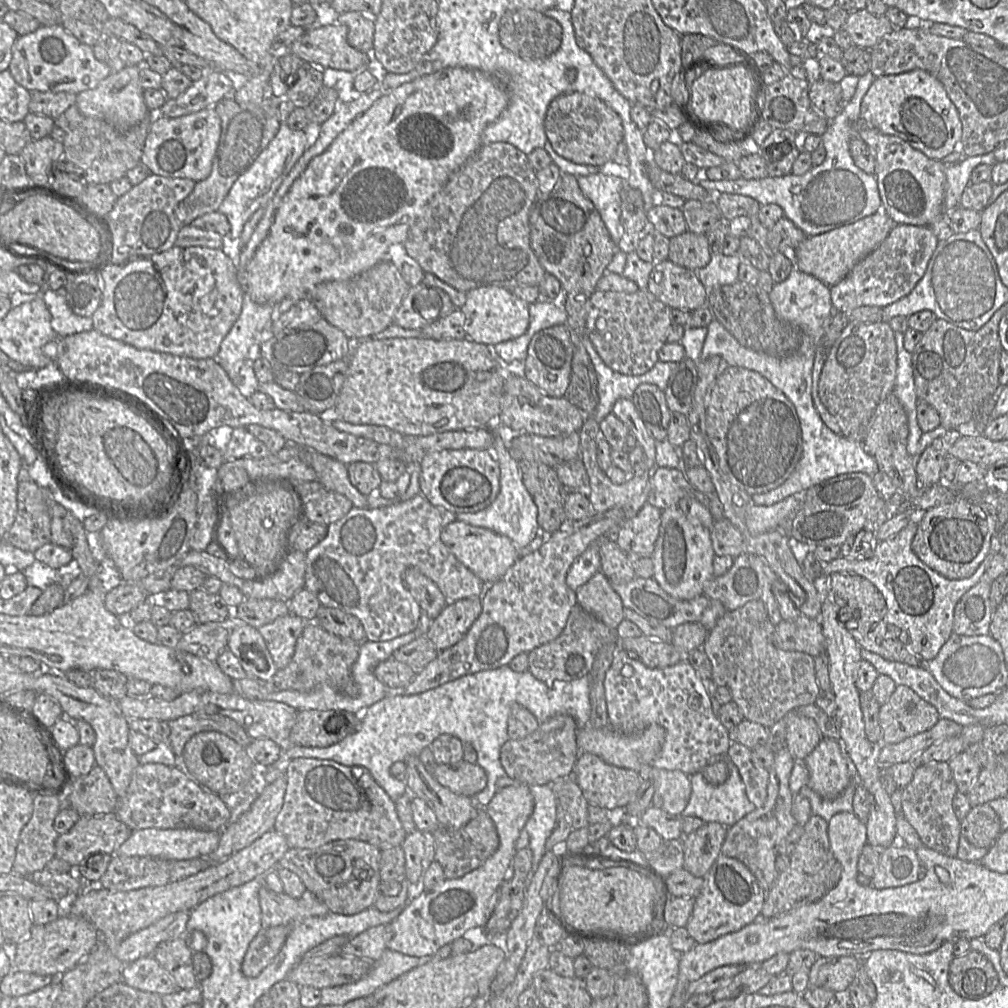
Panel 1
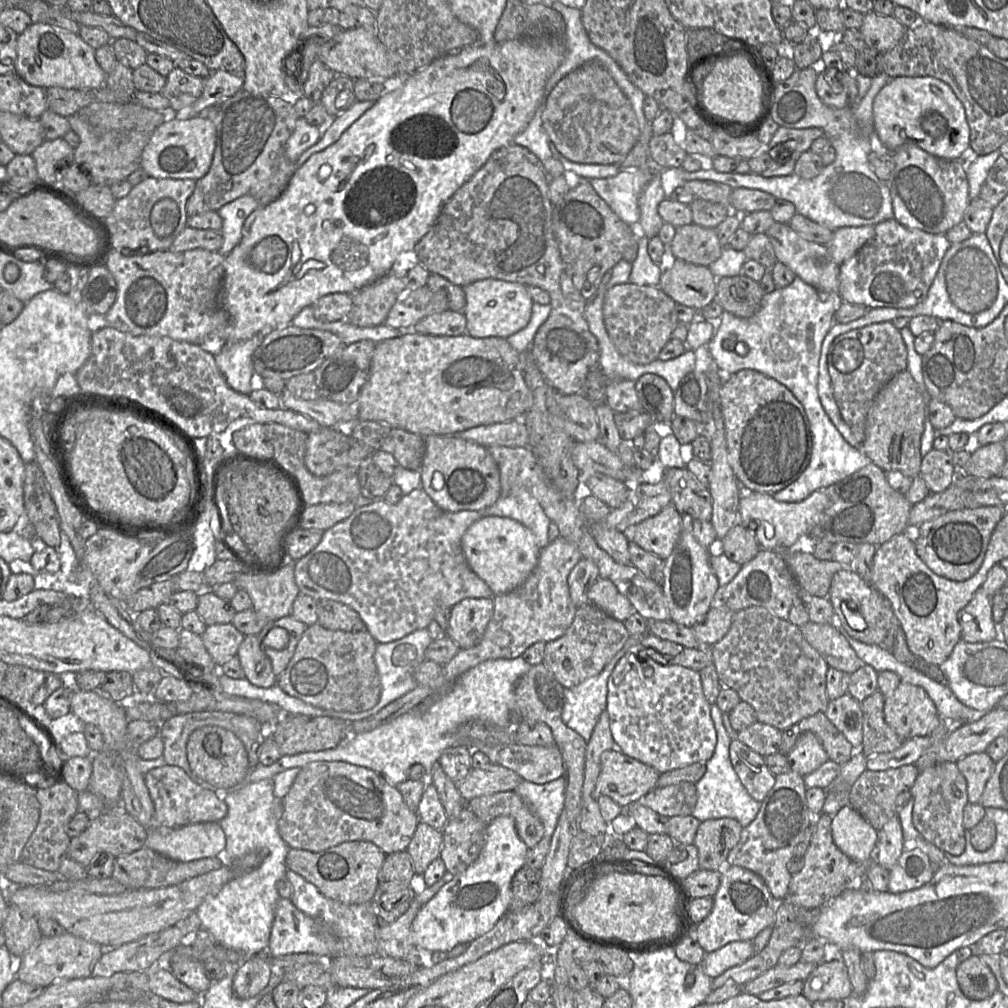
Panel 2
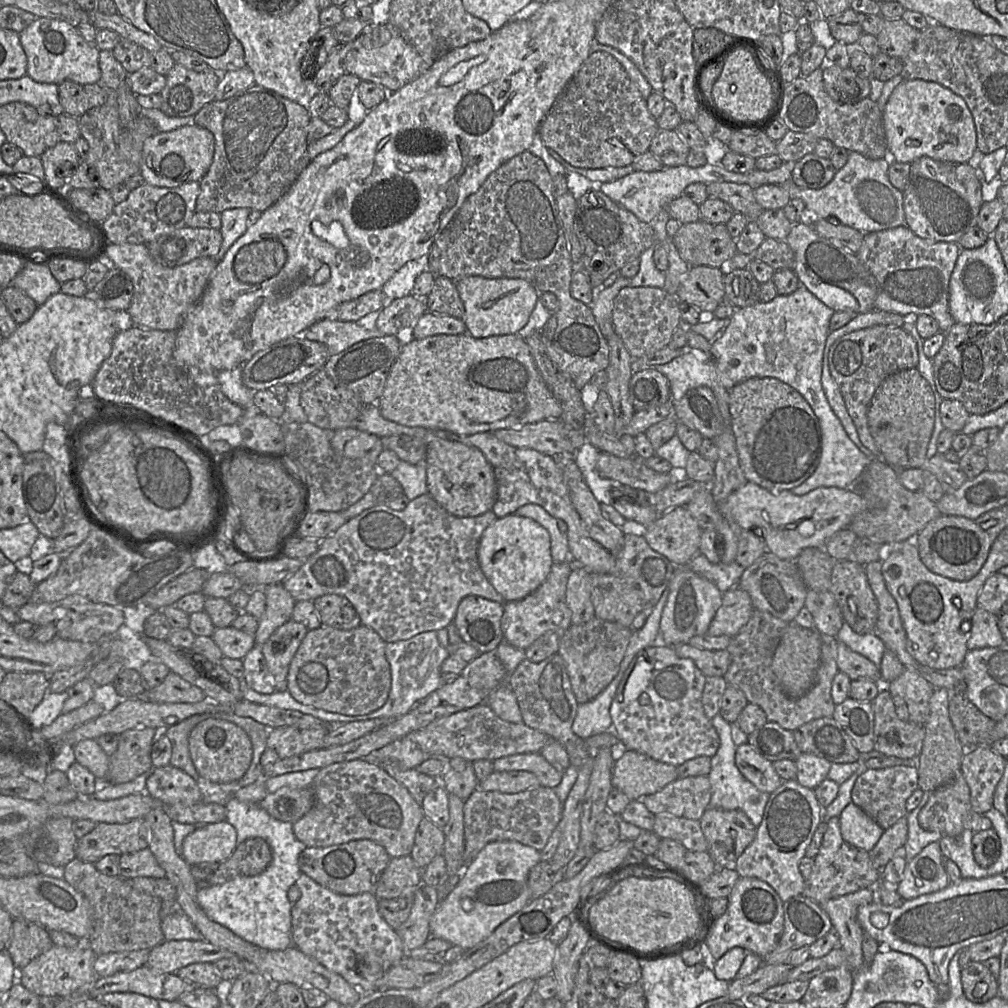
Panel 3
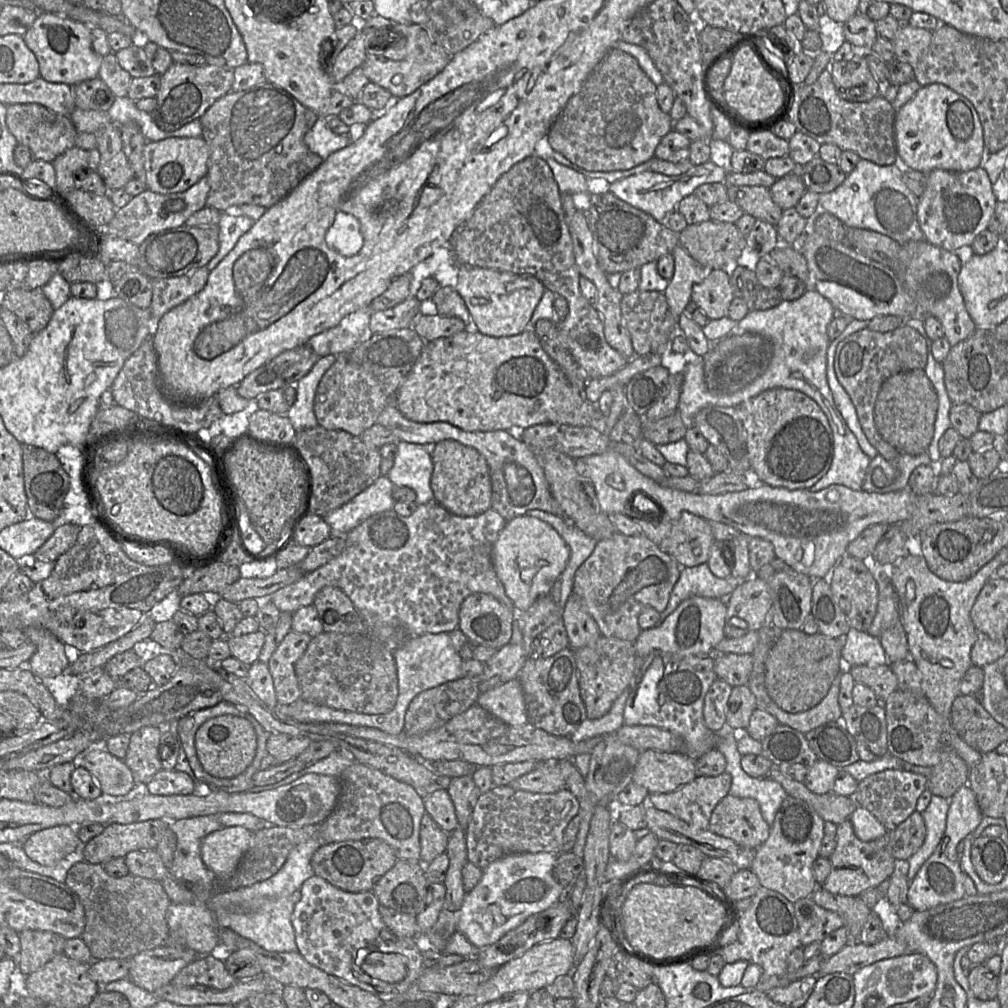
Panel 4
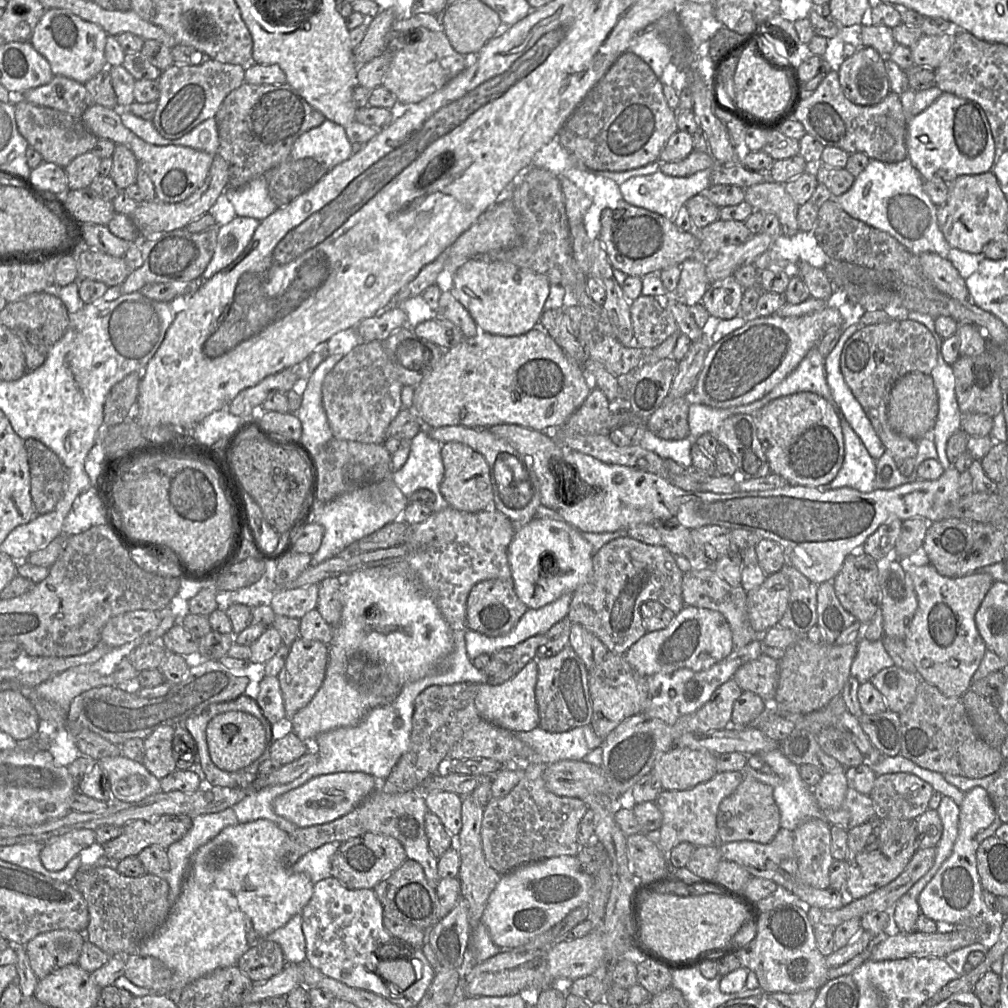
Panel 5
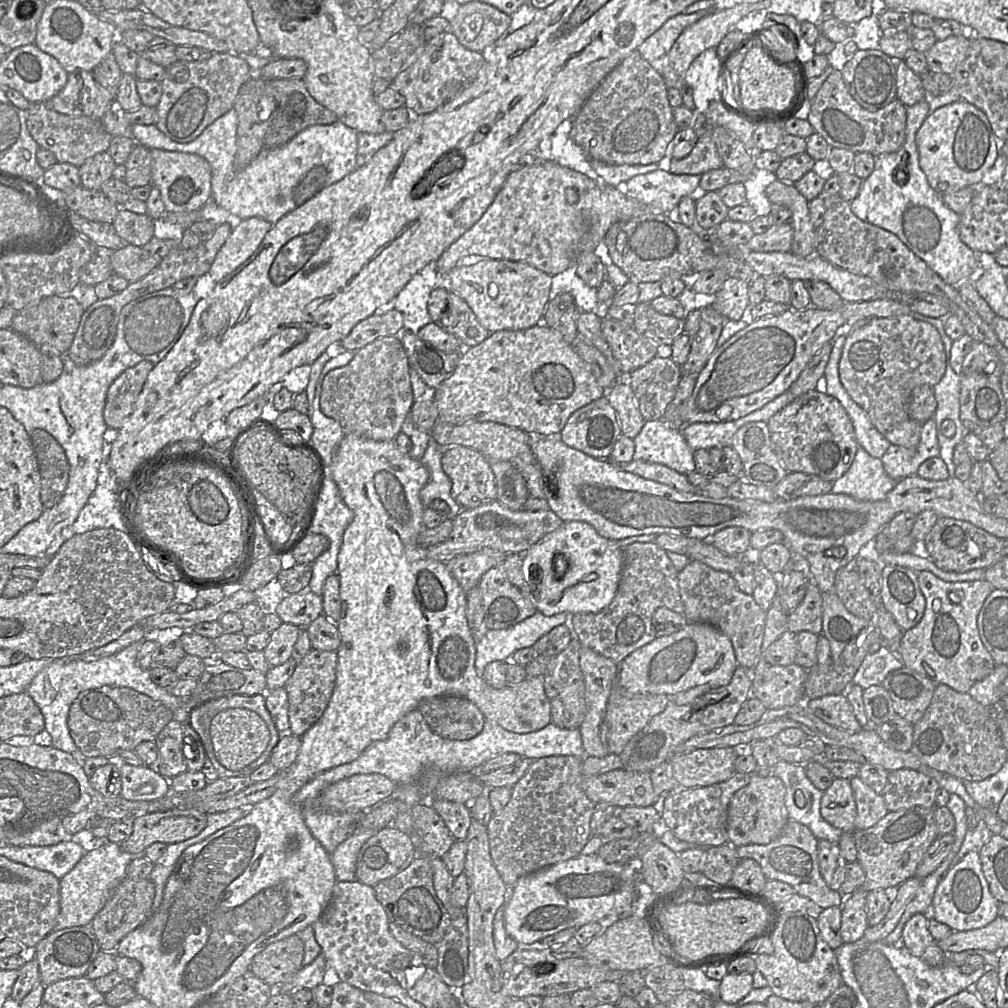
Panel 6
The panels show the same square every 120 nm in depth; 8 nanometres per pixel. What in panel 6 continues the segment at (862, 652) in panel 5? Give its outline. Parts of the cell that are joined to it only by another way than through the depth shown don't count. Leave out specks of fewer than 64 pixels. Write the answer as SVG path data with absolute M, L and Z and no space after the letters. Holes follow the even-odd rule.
M881 646L875 653L868 653L859 666L852 683L867 689L873 685L881 685L887 675L904 667L900 657L886 646Z

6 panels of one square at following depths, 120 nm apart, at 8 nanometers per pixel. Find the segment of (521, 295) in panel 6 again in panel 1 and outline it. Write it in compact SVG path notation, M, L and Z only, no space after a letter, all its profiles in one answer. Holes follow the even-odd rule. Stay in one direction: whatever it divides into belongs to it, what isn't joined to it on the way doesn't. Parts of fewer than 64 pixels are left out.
M486 286L466 292L466 302L460 309L465 317L466 337L480 344L495 346L518 338L529 326L529 304L503 287Z

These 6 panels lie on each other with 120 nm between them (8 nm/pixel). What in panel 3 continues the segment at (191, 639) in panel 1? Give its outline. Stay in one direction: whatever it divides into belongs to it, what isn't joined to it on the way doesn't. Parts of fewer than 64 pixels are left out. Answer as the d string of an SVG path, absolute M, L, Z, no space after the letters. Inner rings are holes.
M232 626L215 628L211 639L221 650L223 657L242 660L255 646L254 634L242 632Z

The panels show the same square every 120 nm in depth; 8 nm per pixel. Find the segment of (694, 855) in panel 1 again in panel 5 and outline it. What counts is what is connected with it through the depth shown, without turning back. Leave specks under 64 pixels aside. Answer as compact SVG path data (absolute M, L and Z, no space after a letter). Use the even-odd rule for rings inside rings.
M745 775L743 781L719 805L717 813L718 843L754 841L762 844L773 840L780 829L780 812L773 797L773 787Z

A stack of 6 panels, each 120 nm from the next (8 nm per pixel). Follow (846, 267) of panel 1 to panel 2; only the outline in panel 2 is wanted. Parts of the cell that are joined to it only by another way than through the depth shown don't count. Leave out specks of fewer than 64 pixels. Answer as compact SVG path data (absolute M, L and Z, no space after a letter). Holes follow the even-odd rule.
M874 225L845 226L833 230L830 242L824 244L833 260L842 265L852 257L875 234Z

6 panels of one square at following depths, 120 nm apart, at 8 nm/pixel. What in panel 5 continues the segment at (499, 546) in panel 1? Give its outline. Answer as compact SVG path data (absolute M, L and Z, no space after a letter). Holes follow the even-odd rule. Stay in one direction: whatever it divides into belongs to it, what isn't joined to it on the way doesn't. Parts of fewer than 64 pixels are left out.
M534 517L518 525L508 548L511 580L528 608L540 608L586 583L593 571L593 546L564 520Z

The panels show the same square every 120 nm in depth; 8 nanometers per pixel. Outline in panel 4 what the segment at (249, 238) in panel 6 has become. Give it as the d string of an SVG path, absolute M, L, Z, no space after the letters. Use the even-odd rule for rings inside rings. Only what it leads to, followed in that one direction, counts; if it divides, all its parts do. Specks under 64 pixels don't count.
M226 212L221 213L217 226L219 249L206 265L210 272L230 253L240 237L252 228L254 222L254 220L243 214L230 215Z

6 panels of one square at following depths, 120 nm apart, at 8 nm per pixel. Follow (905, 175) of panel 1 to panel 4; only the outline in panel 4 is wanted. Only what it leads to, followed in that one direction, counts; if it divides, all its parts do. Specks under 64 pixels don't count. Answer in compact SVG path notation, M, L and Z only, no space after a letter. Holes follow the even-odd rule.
M981 167L966 172L935 169L927 175L926 188L917 204L925 240L947 251L970 246L979 233L987 230L997 203L987 172Z

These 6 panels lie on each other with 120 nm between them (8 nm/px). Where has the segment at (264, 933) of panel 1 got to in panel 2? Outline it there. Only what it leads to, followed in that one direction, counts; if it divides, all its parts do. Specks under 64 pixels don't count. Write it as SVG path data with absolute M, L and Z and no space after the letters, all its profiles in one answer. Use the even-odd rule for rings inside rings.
M264 954L245 959L233 979L234 993L241 999L255 997L268 985L271 974L269 957Z

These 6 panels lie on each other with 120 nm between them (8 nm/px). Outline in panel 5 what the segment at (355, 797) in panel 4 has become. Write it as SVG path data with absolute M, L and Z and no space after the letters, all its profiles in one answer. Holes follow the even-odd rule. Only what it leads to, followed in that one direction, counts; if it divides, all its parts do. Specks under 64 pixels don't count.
M379 786L354 810L357 811L366 832L388 835L397 839L403 845L407 858L422 866L429 885L436 889L441 878L438 874L438 859L429 849L425 832L425 814L428 808L422 794L418 791L390 794L382 791Z

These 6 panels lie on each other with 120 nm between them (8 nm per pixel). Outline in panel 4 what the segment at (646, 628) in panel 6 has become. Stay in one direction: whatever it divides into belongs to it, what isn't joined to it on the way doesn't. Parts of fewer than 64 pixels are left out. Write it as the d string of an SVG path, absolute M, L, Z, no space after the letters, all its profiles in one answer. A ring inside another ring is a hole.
M615 532L611 537L598 541L591 555L577 568L573 593L582 600L601 635L634 642L642 631L638 624L639 614L649 608L660 613L666 609L680 570L681 566L675 559L645 535L628 536Z

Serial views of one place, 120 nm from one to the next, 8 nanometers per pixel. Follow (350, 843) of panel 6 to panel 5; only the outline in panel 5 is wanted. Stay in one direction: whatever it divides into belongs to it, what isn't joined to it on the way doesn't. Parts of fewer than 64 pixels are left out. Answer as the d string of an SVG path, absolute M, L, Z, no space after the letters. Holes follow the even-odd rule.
M331 842L302 856L292 870L306 874L313 884L331 877L331 858L342 842Z

